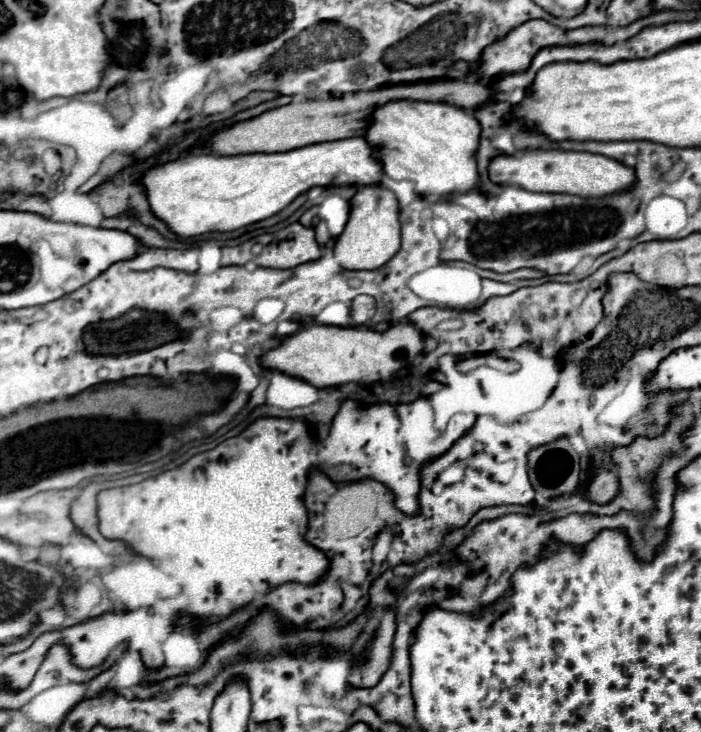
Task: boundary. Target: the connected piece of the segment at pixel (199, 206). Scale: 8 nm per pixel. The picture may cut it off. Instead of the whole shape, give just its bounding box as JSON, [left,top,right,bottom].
[142,138,384,238]

